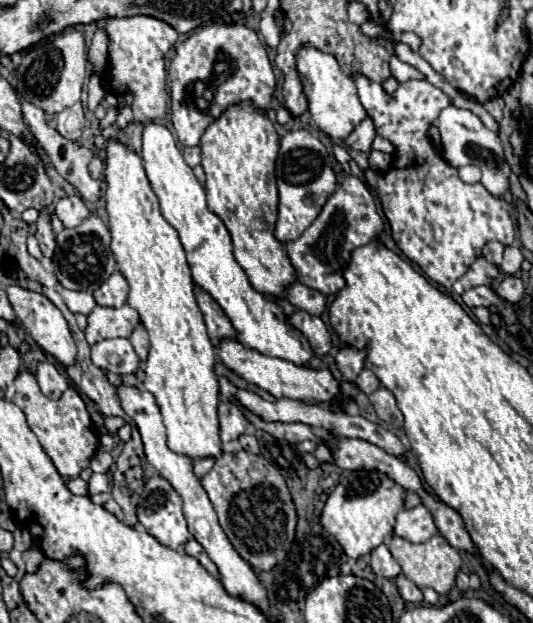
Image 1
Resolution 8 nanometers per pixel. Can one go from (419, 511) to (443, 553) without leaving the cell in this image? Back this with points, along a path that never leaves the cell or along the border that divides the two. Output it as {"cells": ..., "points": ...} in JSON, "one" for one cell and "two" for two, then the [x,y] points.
{"cells":"two","points":[[393,535],[404,538],[404,540],[408,540],[412,544],[421,544],[427,542],[438,533]]}

